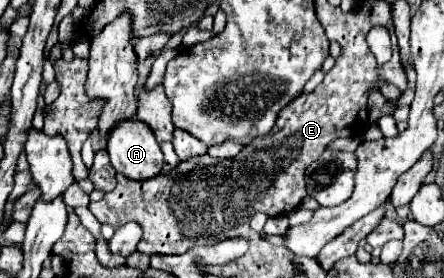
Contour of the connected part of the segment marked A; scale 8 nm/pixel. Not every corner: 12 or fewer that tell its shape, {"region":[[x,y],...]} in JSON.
{"region":[[136,118],[106,136],[110,162],[132,180],[160,174],[162,150]]}

